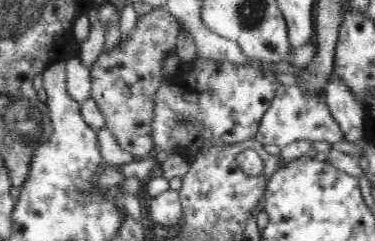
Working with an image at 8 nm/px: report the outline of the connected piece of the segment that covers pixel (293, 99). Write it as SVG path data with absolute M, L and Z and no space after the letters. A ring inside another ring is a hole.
M281 84L268 107L268 111L262 115L262 121L256 131L256 141L263 146L276 145L280 149L300 140L327 141L330 144L344 141L344 134L338 122L332 117L323 98L307 95L296 84Z

